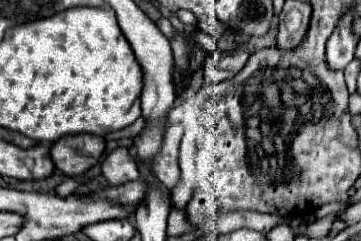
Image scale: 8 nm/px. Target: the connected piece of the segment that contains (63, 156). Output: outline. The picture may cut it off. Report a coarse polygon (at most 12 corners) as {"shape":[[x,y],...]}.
{"shape":[[90,133],[64,135],[50,157],[74,177],[98,163],[106,143]]}

